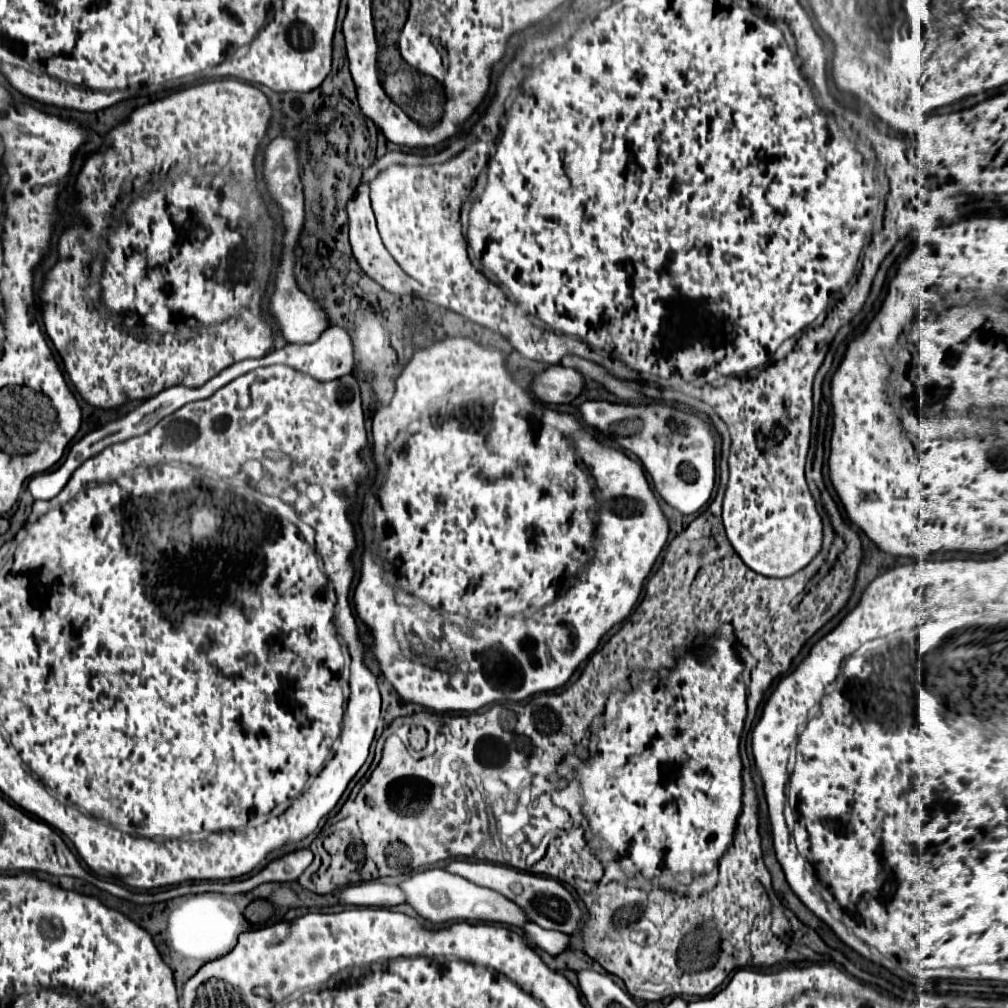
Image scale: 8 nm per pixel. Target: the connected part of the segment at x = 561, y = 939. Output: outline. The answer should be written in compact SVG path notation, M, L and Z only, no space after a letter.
M524 923L522 931L532 945L536 945L538 949L542 949L550 955L558 955L568 947L568 935L564 935L560 931L546 931L534 923Z

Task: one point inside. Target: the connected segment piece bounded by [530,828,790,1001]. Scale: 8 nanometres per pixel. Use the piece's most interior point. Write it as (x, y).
(660, 945)

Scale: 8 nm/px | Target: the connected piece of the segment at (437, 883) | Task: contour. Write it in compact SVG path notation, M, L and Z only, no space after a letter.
M426 869L412 873L406 881L398 885L404 895L406 903L426 921L434 925L442 925L448 921L488 921L488 923L506 923L506 925L522 925L522 921L528 921L522 917L522 911L500 893L494 893L490 889L482 889L458 875L446 873L444 869Z

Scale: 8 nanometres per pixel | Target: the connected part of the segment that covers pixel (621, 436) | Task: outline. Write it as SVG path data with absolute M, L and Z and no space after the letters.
M584 401L580 415L586 427L618 439L618 447L636 455L652 477L658 495L682 515L696 513L714 489L714 439L710 427L692 413L668 405L622 405Z

